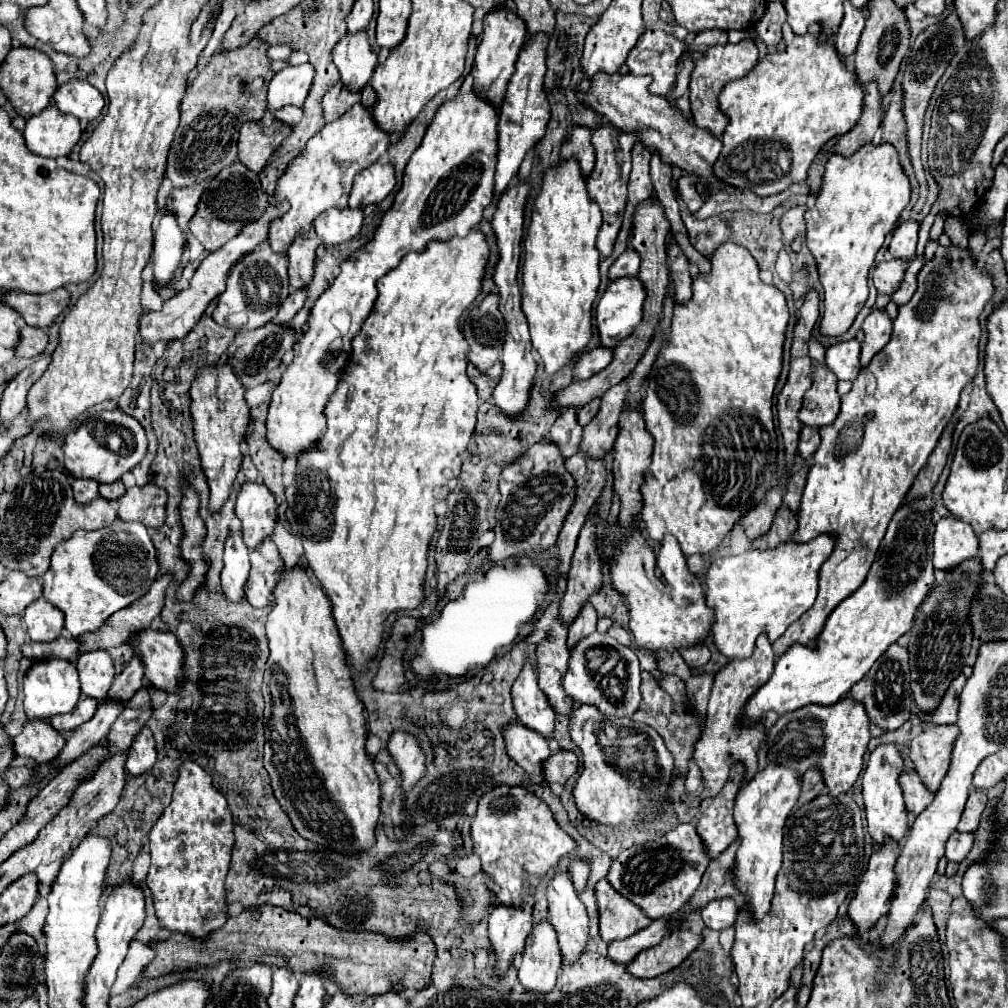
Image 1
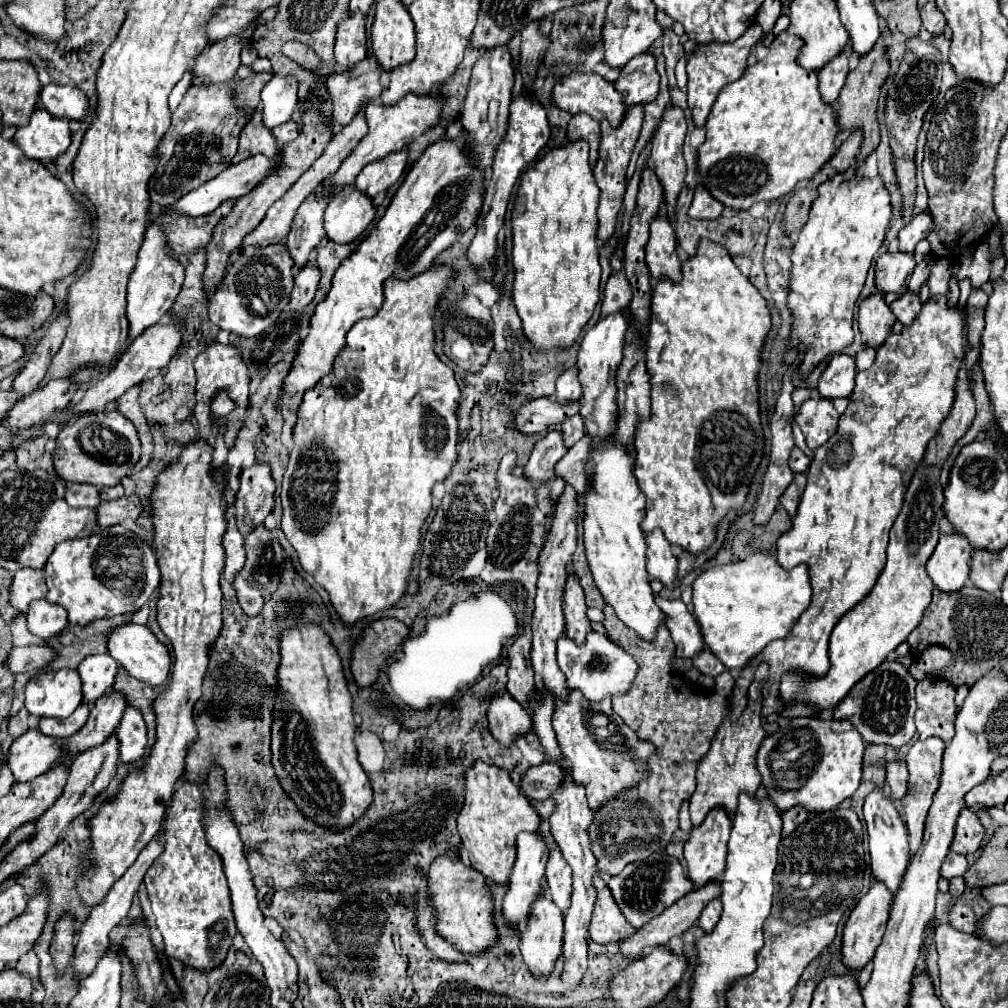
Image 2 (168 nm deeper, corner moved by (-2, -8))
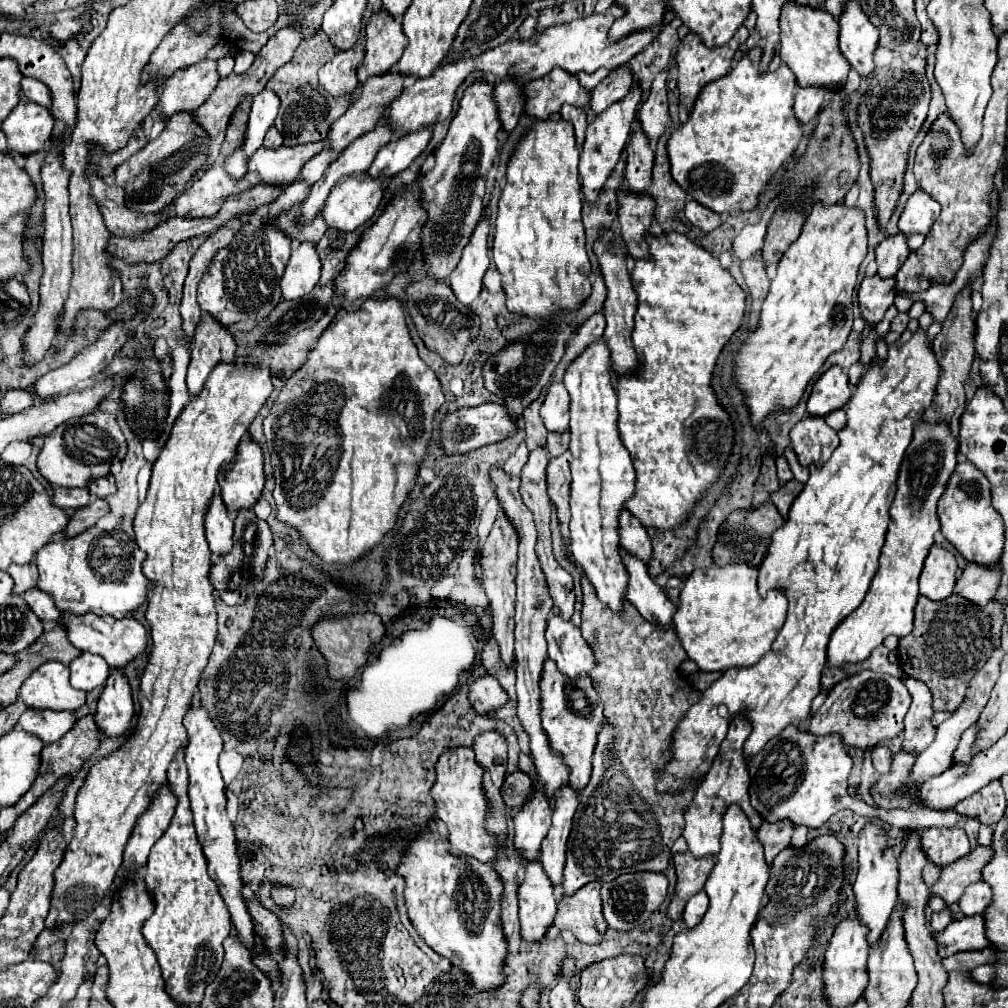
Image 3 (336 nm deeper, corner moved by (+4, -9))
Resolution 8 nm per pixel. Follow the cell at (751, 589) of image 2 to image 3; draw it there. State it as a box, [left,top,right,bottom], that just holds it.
[674,564,788,672]

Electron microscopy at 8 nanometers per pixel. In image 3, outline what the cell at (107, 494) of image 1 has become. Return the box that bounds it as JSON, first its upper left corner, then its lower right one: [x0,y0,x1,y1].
[88,476,116,498]

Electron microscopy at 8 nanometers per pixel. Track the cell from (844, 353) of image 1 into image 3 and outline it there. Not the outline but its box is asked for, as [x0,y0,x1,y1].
[806,366,852,418]

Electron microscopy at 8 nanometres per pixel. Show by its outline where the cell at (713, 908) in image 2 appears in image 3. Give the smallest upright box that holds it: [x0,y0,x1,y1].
[682,890,708,928]

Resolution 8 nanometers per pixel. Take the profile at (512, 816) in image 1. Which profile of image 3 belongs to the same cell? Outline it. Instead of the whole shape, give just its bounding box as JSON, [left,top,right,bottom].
[430,746,496,862]

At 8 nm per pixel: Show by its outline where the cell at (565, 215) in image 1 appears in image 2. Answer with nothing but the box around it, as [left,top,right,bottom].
[512,141,600,351]

